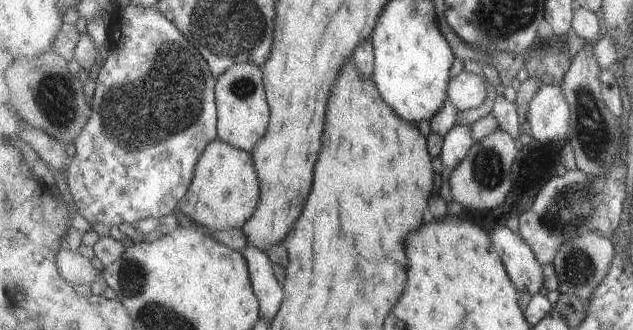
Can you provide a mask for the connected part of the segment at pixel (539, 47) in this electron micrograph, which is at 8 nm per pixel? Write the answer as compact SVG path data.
M570 33L539 36L525 53L524 68L529 78L537 78L542 86L564 85L568 70L573 64L567 44Z

